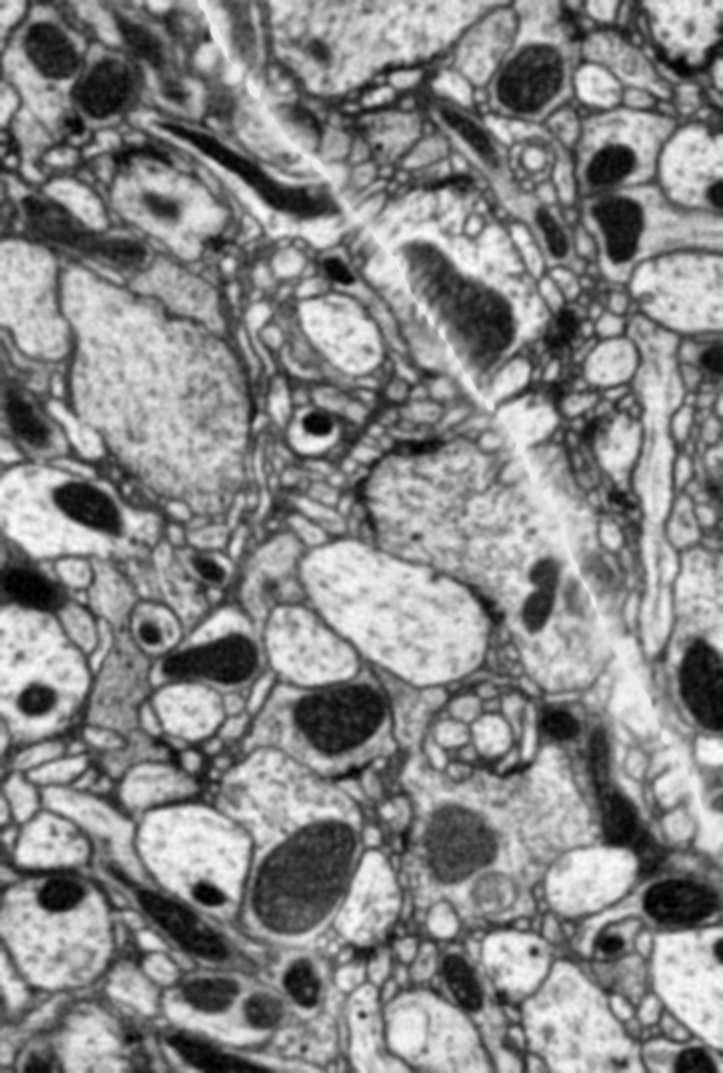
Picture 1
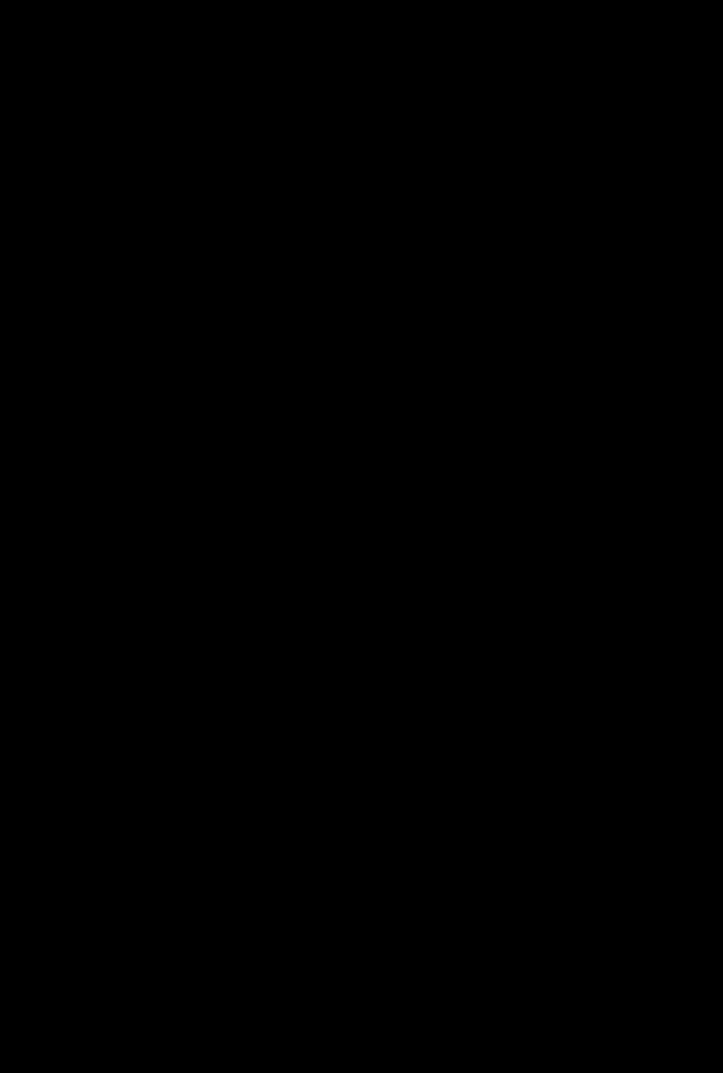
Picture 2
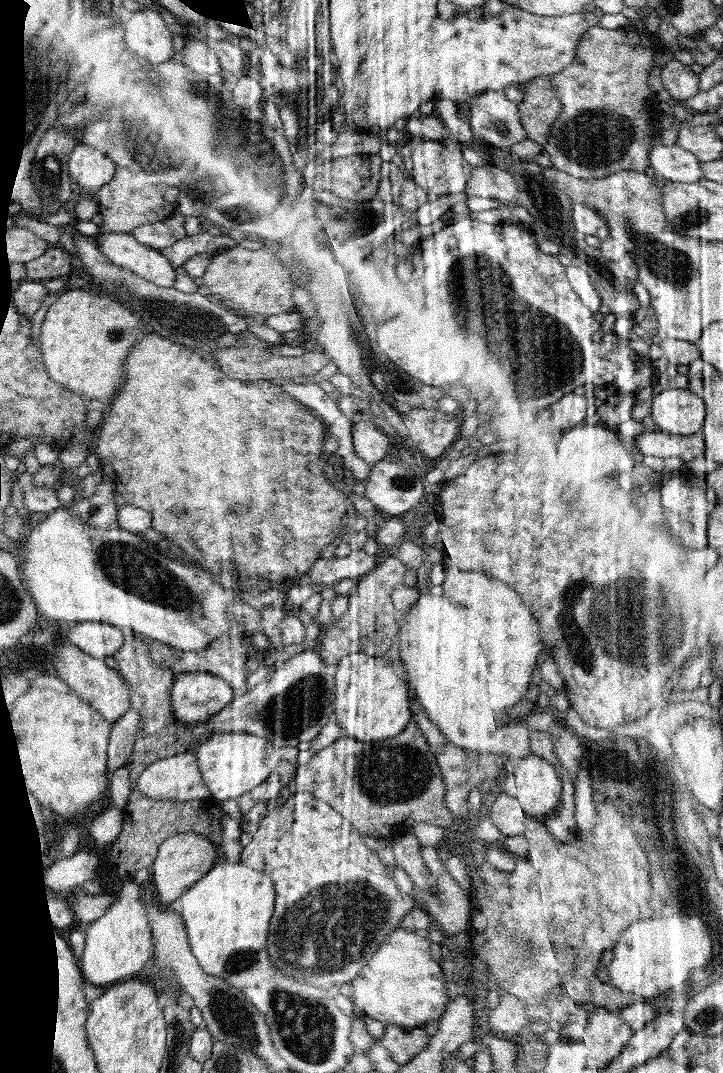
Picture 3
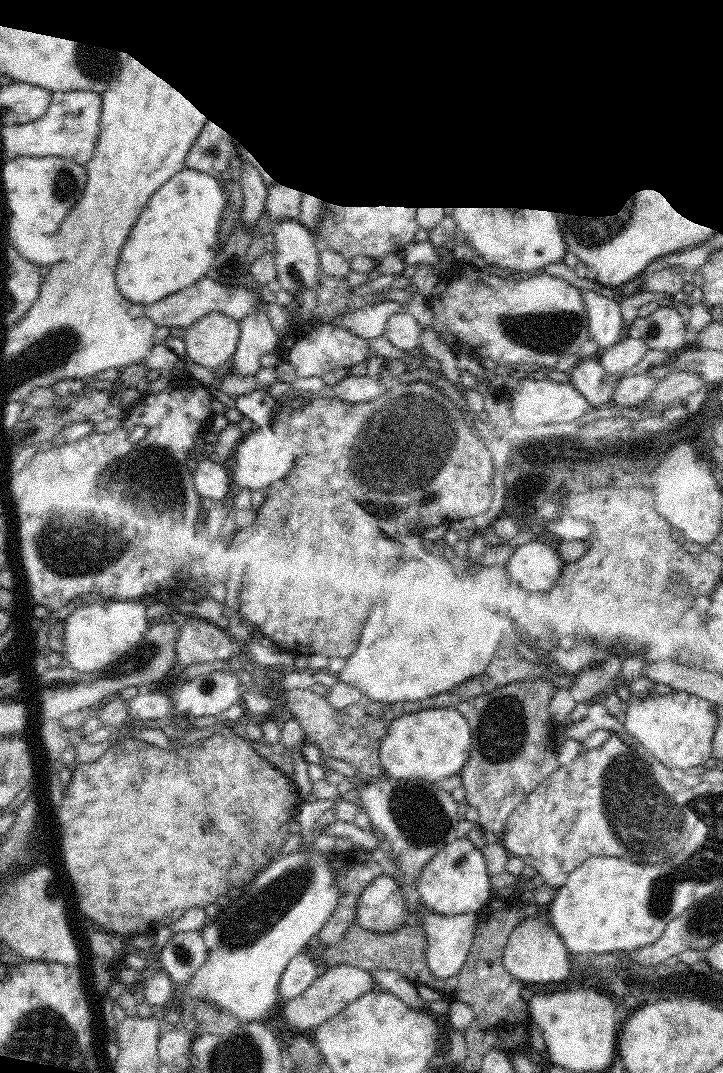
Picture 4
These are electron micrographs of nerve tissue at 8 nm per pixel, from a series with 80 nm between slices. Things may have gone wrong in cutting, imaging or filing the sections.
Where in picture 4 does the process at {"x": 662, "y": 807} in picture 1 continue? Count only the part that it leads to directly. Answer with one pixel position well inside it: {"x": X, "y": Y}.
{"x": 598, "y": 386}

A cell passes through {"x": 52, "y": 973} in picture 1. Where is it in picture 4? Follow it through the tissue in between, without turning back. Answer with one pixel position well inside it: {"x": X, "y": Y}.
{"x": 674, "y": 1038}

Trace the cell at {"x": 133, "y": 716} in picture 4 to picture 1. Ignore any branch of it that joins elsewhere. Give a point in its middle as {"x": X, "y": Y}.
{"x": 280, "y": 406}

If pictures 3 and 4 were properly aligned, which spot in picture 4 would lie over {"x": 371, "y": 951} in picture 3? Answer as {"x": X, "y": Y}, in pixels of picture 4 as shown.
{"x": 644, "y": 751}

